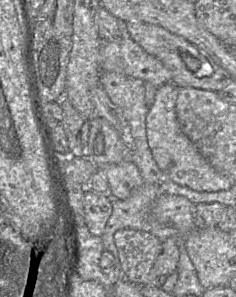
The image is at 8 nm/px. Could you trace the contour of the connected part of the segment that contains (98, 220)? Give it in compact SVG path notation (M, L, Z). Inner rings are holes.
M87 188L83 199L85 223L94 236L102 236L112 213L112 198L109 194L96 193Z

